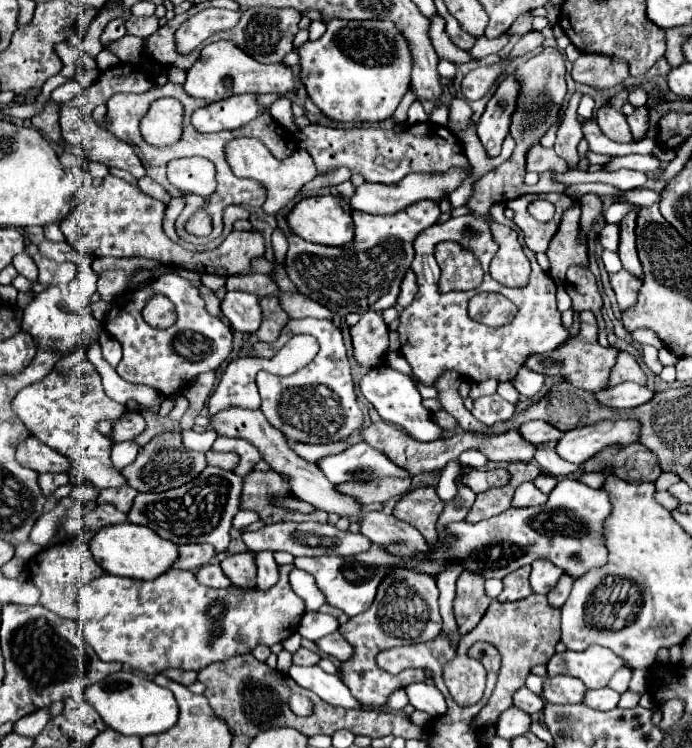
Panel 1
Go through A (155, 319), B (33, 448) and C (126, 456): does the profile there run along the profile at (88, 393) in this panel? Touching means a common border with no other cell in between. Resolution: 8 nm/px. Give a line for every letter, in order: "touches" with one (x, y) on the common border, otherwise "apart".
A: apart
B: touches (53, 449)
C: touches (111, 461)

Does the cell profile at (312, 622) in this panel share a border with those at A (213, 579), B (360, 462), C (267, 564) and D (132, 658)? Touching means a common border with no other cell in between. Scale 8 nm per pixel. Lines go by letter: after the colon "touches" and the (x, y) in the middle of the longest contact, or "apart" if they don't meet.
A: apart
B: apart
C: apart
D: touches (300, 620)

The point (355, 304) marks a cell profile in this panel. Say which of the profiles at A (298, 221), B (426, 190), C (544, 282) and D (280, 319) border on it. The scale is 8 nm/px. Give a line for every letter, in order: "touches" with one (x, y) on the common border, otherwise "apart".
A: touches (330, 245)
B: touches (395, 211)
C: touches (415, 239)
D: apart

